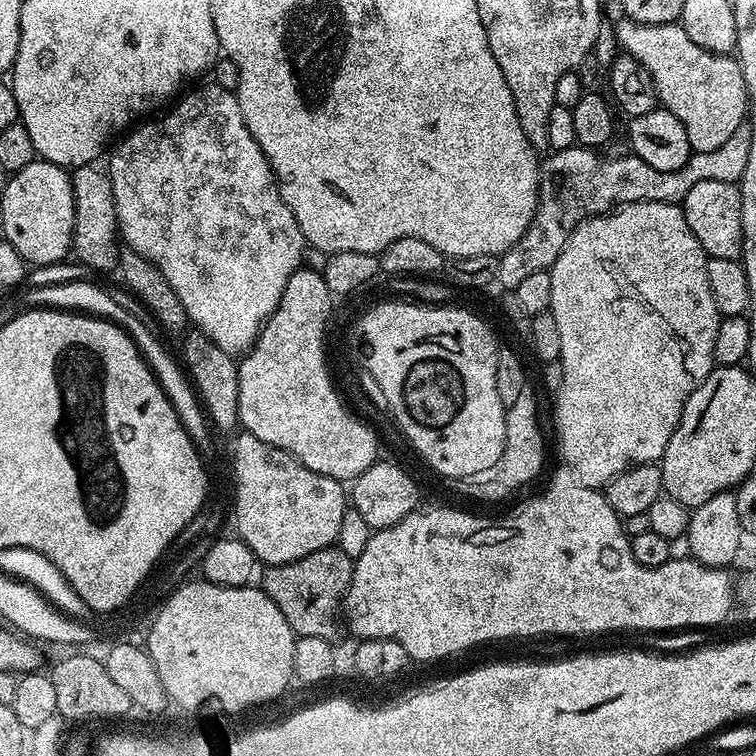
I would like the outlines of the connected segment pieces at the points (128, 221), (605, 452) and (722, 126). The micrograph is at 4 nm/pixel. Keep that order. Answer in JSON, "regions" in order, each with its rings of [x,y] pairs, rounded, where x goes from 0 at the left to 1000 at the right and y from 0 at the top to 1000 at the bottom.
{"regions":[[[[275,108],[271,116],[258,116],[253,118],[255,122],[250,127],[239,126],[221,144],[224,148],[213,159],[197,157],[190,161],[197,164],[190,164],[187,169],[176,168],[157,187],[160,190],[155,189],[147,197],[148,208],[146,201],[142,208],[144,212],[143,217],[140,216],[140,226],[148,237],[151,272],[156,283],[163,321],[173,332],[193,341],[204,352],[209,352],[209,357],[214,357],[214,368],[220,368],[220,373],[225,373],[225,380],[230,382],[230,389],[235,389],[235,396],[241,399],[250,425],[270,443],[276,444],[283,458],[291,458],[299,468],[312,474],[327,466],[336,451],[344,446],[349,427],[362,415],[384,368],[403,348],[405,319],[384,272],[378,272],[378,267],[370,261],[370,245],[365,242],[365,229],[361,228],[352,204],[347,204],[347,193],[336,188],[336,177],[331,177],[325,167],[325,156],[320,156],[320,140],[315,140],[312,124],[304,119],[294,119],[294,114],[283,108]]],[[[844,267],[803,280],[799,286],[779,286],[771,291],[749,320],[743,336],[728,356],[728,411],[738,426],[738,443],[743,446],[739,479],[743,484],[743,511],[733,520],[735,529],[735,587],[747,608],[750,623],[758,624],[762,636],[776,646],[798,647],[817,627],[839,614],[861,614],[877,604],[881,590],[899,557],[902,542],[913,521],[942,493],[944,485],[944,447],[950,447],[950,431],[955,422],[944,389],[939,389],[939,373],[934,368],[934,352],[939,340],[929,331],[923,315],[913,304],[905,287],[905,276],[897,270],[881,267]]],[[[829,24],[821,28],[813,33],[819,62],[854,87],[868,115],[869,134],[907,167],[915,200],[950,198],[985,163],[989,151],[987,103],[978,78],[929,66],[923,56],[913,56],[913,45],[907,45],[898,29],[845,32]]]]}

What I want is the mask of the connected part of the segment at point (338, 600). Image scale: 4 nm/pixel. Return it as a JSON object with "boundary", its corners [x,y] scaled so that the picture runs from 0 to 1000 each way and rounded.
{"boundary":[[[443,722],[415,728],[415,733],[405,733],[405,738],[394,738],[382,746],[351,750],[347,776],[368,807],[373,807],[393,843],[409,840],[439,849],[444,847],[450,831],[452,836],[450,808],[466,769],[467,745],[467,737],[452,733],[452,728]]]}

